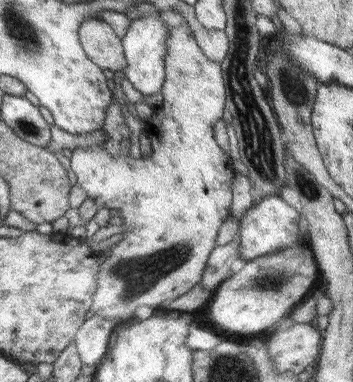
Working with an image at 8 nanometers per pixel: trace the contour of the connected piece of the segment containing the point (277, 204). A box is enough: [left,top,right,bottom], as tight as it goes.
[236,195,304,261]

